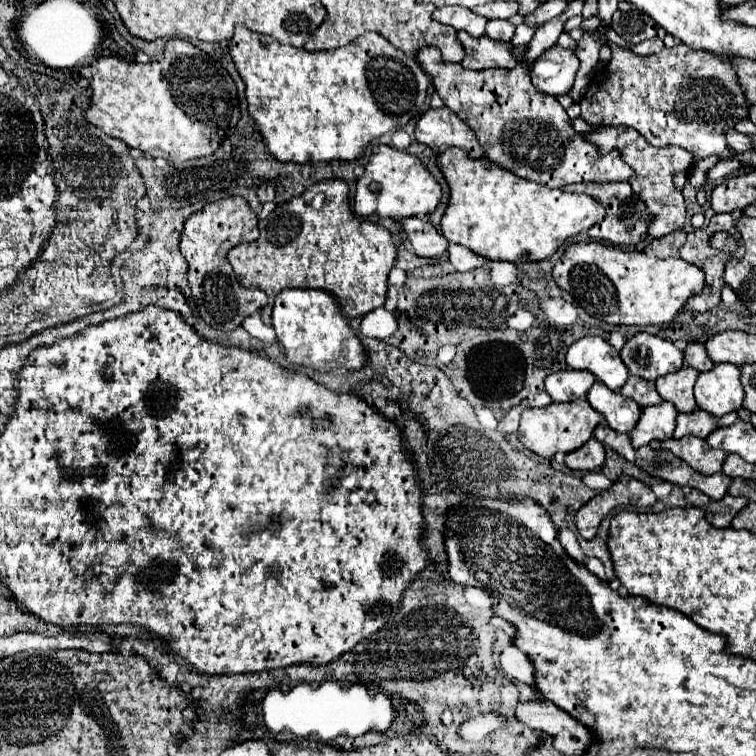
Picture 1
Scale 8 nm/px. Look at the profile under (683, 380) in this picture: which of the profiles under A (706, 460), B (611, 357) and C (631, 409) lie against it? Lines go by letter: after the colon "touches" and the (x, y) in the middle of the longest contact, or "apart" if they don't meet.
A: apart
B: apart
C: apart

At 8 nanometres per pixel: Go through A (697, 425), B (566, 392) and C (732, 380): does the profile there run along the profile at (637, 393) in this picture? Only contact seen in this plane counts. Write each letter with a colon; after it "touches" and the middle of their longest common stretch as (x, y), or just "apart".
A: apart
B: apart
C: apart

